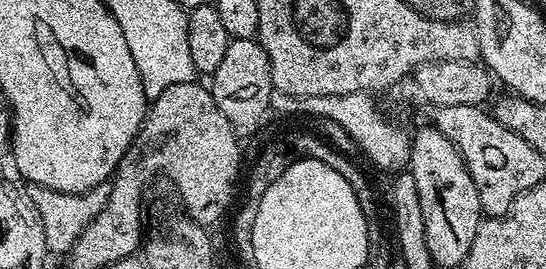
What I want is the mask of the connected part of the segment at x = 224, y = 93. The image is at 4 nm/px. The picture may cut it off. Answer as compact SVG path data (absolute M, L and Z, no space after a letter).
M255 38L248 40L232 39L225 52L224 60L210 77L210 90L213 101L236 123L238 129L258 133L270 111L270 97L273 93L271 67L267 52Z

